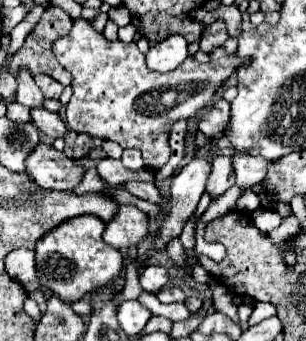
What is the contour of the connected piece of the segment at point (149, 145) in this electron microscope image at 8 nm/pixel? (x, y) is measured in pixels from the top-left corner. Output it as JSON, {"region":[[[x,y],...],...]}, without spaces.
{"region":[[[82,17],[74,19],[72,31],[54,43],[54,57],[74,77],[74,93],[66,105],[68,127],[76,133],[90,133],[92,137],[116,141],[122,147],[140,149],[144,153],[144,165],[154,171],[164,167],[172,155],[168,145],[172,125],[180,119],[196,117],[212,101],[218,87],[244,65],[236,53],[216,47],[208,55],[208,63],[186,57],[172,73],[148,71],[144,54],[138,51],[134,41],[110,43]]]}

